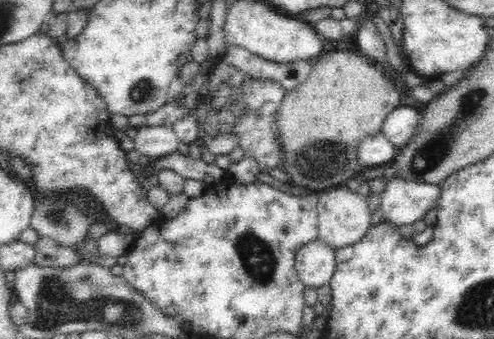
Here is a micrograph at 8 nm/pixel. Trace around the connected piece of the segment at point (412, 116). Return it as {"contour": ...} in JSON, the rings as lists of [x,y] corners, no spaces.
{"contour":[[[399,105],[387,114],[380,131],[397,148],[407,147],[420,123],[420,112],[411,105]]]}

